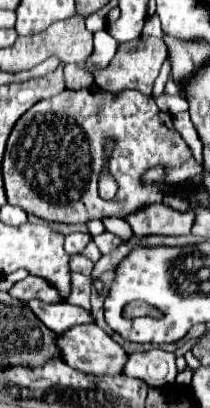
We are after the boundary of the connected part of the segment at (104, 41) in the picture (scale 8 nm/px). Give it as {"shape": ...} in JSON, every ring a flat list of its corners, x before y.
{"shape":[[97,31,95,33,95,49,93,49,93,55,85,61,85,69,93,75,93,67,99,69,99,67,105,67,109,63,109,57,115,55,115,49,117,49,117,39,113,39,109,33,105,31]]}

